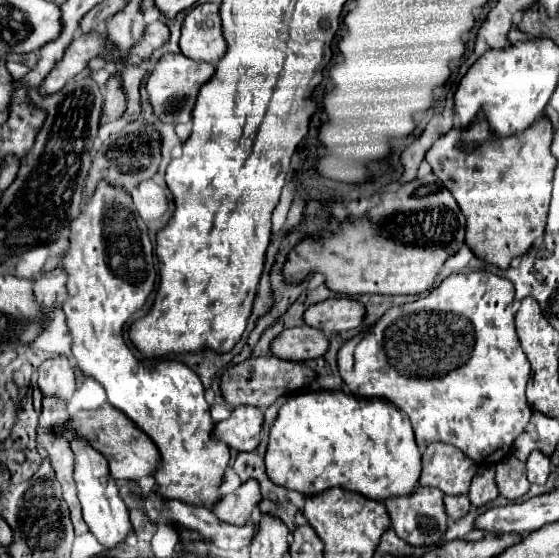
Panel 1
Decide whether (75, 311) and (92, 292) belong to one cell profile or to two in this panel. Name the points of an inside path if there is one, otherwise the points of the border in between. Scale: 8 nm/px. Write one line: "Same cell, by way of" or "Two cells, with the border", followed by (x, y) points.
Same cell, by way of (80, 315), (85, 299)

